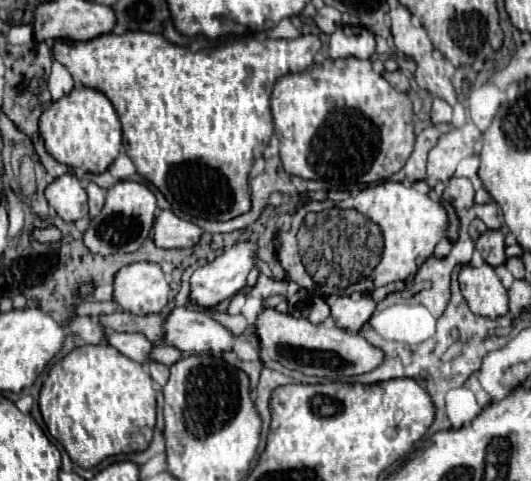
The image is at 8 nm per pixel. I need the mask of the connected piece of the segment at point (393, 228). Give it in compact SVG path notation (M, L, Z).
M385 181L377 187L363 189L359 195L341 201L341 209L355 209L367 215L383 231L385 249L381 255L381 263L371 273L371 281L375 283L375 287L383 287L395 281L405 281L407 277L415 275L417 269L425 263L425 259L433 255L435 245L447 235L449 227L447 211L439 201L415 191L405 183L395 183L395 181Z

